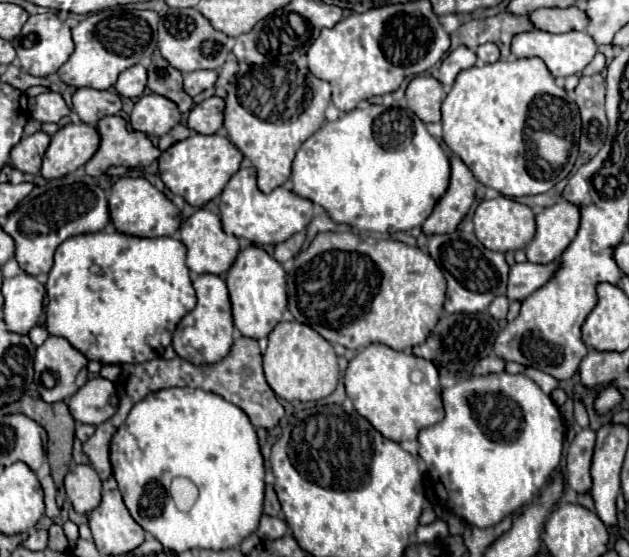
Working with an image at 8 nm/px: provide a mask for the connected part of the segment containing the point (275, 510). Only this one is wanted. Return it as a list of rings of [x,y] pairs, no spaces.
[[[267,485],[265,489],[264,512],[270,516],[280,516],[281,506],[272,485]]]

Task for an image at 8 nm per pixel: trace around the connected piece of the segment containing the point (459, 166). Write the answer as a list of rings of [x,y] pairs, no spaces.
[[[456,156],[450,158],[452,176],[446,194],[436,204],[432,216],[422,224],[422,232],[426,236],[434,234],[452,234],[466,218],[476,192],[476,178],[470,168]]]

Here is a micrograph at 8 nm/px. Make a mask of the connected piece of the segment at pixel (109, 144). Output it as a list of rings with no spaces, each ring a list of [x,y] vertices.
[[[106,116],[100,120],[98,132],[102,142],[98,152],[84,166],[88,176],[100,176],[110,166],[146,168],[160,156],[160,150],[148,140],[148,136],[142,132],[130,132],[126,120],[120,116]]]

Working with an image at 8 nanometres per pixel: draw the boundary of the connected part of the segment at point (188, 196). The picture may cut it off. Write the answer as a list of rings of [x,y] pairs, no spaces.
[[[192,134],[190,138],[176,142],[172,148],[162,152],[162,156],[158,158],[158,174],[166,184],[166,188],[182,196],[190,206],[202,208],[212,198],[220,196],[228,180],[238,172],[240,162],[242,162],[242,154],[234,144],[230,144],[228,138],[218,134],[212,136]]]

